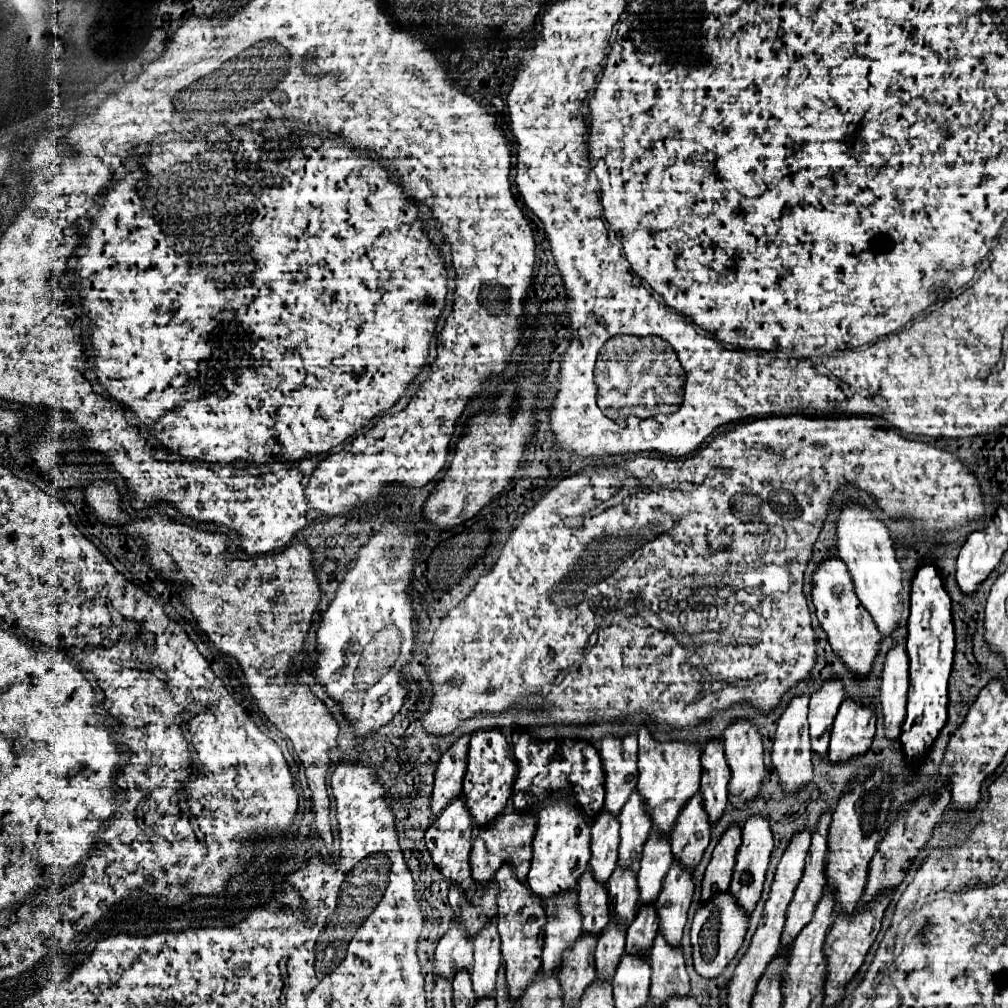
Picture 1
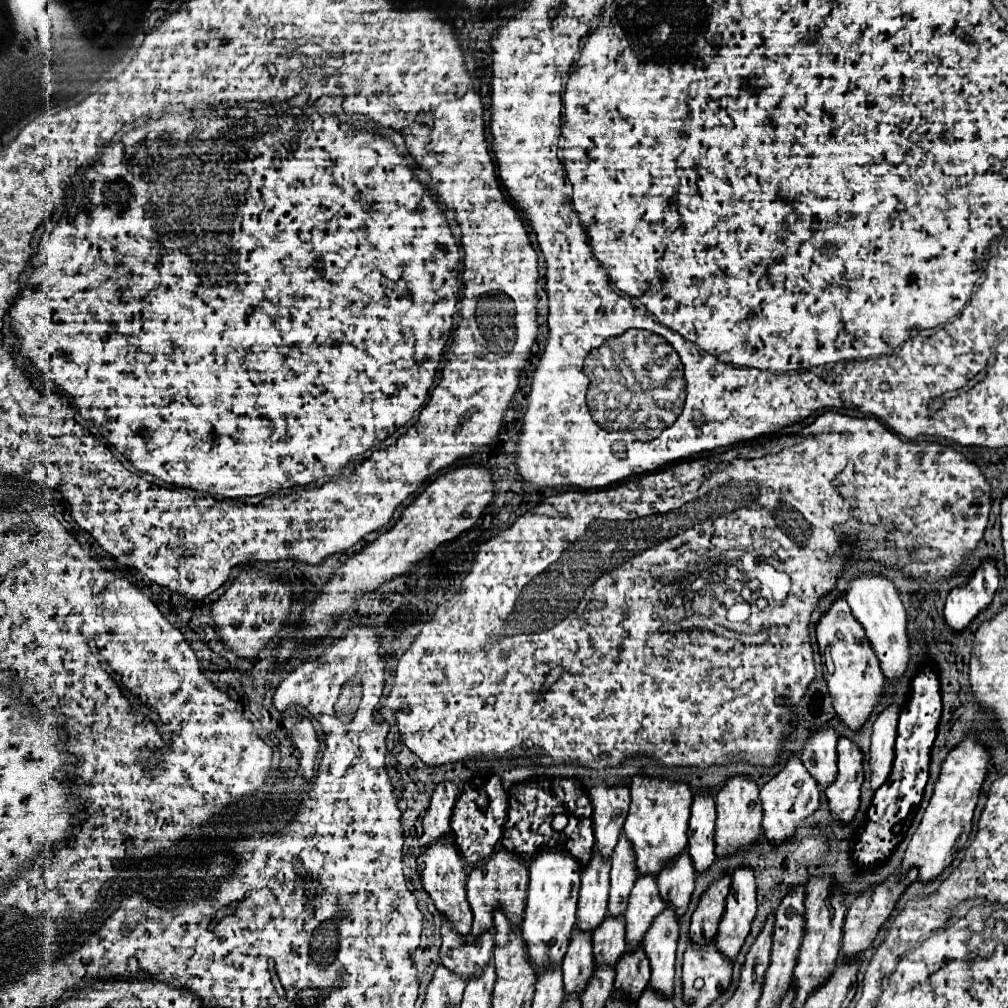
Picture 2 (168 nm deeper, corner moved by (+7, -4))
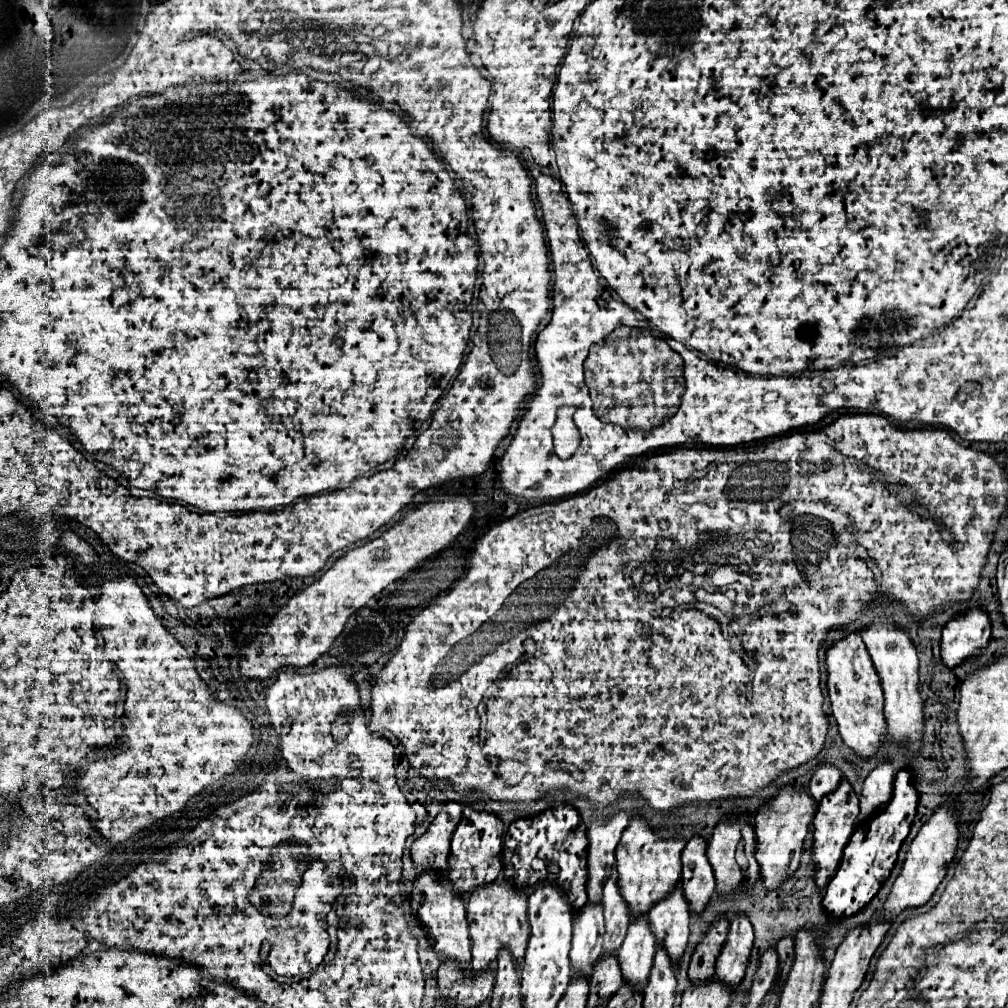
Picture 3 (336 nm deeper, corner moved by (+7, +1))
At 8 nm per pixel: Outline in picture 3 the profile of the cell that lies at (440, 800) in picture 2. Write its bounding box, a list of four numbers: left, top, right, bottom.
[412,802,462,872]

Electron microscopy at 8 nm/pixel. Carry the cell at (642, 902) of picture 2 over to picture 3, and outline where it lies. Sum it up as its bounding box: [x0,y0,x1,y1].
[618,918,656,990]

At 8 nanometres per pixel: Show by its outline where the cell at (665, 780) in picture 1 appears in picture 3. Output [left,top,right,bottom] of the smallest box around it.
[616,816,684,916]

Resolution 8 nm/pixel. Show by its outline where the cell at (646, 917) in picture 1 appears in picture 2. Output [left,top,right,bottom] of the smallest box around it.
[614,945,650,999]

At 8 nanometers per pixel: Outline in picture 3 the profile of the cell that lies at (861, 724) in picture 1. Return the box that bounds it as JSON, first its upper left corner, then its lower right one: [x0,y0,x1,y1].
[812,780,858,888]

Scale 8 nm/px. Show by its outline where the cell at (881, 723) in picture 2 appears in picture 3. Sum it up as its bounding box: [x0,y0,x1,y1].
[856,762,896,824]

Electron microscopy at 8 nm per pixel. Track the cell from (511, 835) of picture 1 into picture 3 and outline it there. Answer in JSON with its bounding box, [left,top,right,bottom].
[466,884,530,972]

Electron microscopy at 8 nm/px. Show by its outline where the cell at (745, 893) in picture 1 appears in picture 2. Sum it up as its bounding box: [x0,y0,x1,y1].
[716,865,756,959]

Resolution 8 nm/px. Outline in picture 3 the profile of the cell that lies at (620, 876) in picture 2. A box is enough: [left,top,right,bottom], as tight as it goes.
[602,870,630,956]

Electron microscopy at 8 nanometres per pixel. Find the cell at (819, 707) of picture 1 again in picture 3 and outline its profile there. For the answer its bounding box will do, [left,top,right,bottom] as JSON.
[810,764,842,802]

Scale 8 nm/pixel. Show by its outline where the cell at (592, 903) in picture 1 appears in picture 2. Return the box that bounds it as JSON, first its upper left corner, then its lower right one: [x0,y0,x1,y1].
[562,927,594,993]

